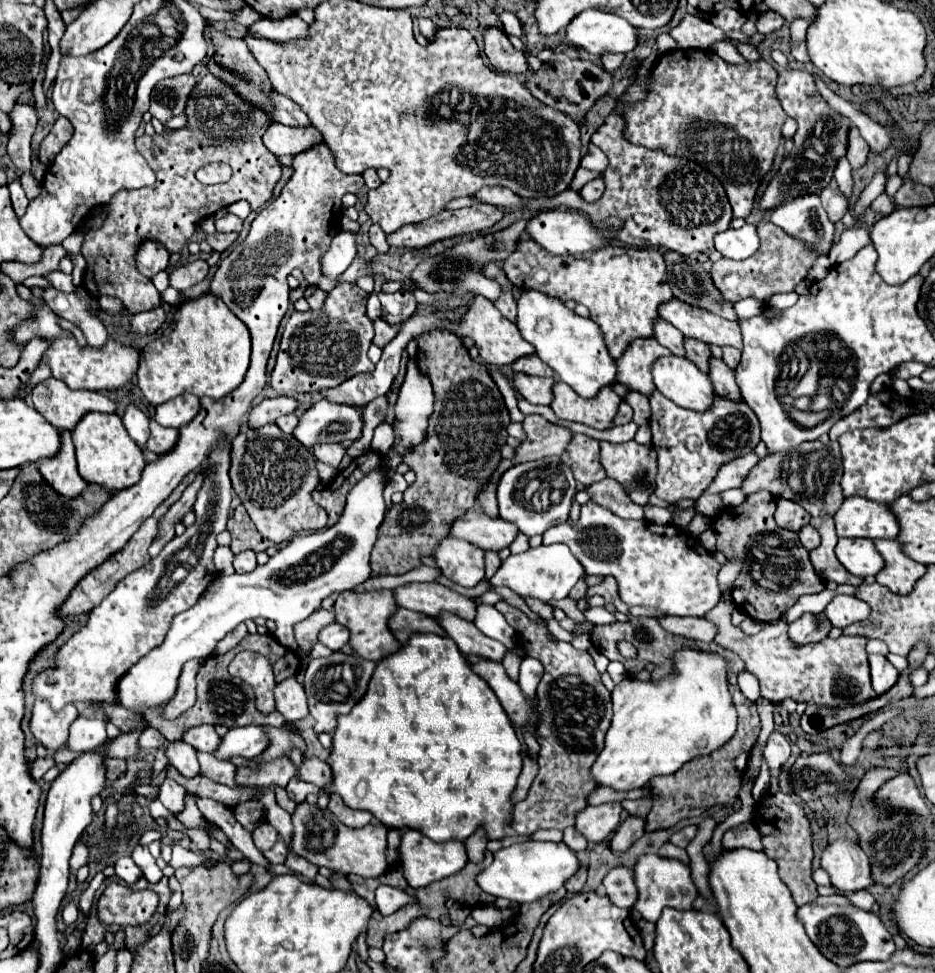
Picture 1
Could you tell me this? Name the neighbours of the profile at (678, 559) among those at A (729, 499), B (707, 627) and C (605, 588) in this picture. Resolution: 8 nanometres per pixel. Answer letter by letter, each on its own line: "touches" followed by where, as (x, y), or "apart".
A: apart
B: touches (685, 615)
C: touches (616, 582)

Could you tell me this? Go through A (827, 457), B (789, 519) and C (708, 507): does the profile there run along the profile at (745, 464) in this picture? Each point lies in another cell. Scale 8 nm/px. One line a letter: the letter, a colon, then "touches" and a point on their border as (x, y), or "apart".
A: touches (749, 474)
B: apart
C: touches (711, 493)

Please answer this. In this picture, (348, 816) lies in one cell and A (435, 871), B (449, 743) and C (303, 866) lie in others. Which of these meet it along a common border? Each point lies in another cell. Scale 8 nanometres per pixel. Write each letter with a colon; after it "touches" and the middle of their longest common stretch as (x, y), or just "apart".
A: apart
B: touches (350, 807)
C: apart

